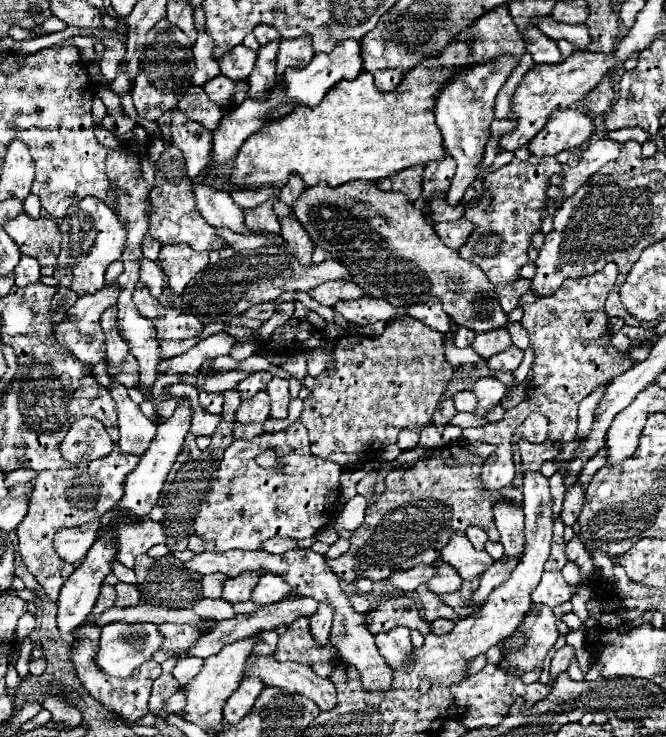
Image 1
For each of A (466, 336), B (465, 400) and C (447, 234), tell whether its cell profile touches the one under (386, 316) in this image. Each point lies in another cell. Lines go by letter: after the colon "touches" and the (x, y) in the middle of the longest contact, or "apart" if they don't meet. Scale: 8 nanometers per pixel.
A: apart
B: apart
C: apart

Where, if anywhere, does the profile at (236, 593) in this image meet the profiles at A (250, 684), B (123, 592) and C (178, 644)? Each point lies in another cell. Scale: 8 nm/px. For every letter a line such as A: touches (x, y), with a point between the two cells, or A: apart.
A: apart
B: apart
C: apart

